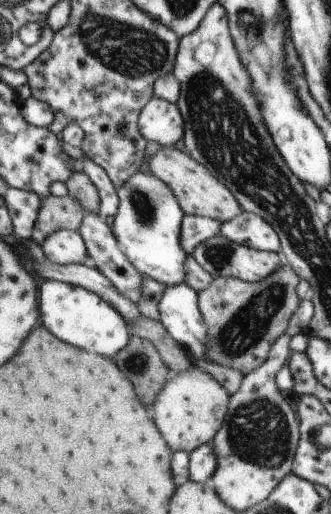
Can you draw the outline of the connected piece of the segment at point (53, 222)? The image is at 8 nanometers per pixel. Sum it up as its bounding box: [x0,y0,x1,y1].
[31,195,85,245]

